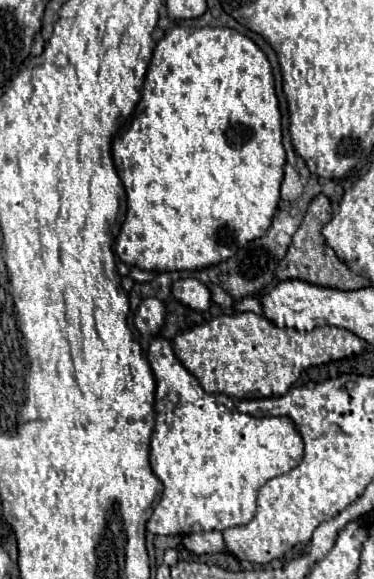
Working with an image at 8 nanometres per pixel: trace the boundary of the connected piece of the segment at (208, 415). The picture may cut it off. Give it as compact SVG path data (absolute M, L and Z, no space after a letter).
M155 338L147 352L151 370L155 374L155 428L151 434L151 468L155 476L163 482L165 490L153 516L147 522L151 534L187 534L209 530L225 530L233 526L249 524L255 514L255 500L259 488L279 474L295 468L303 458L303 440L297 434L289 418L253 418L241 414L233 400L225 394L207 394L199 386L197 378L183 368L183 364L173 354L171 342L165 338Z

